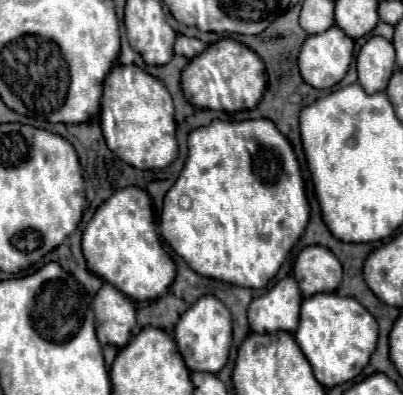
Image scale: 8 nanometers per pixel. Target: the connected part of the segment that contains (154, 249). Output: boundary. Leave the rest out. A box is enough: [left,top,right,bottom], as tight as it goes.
[82,187,176,301]

